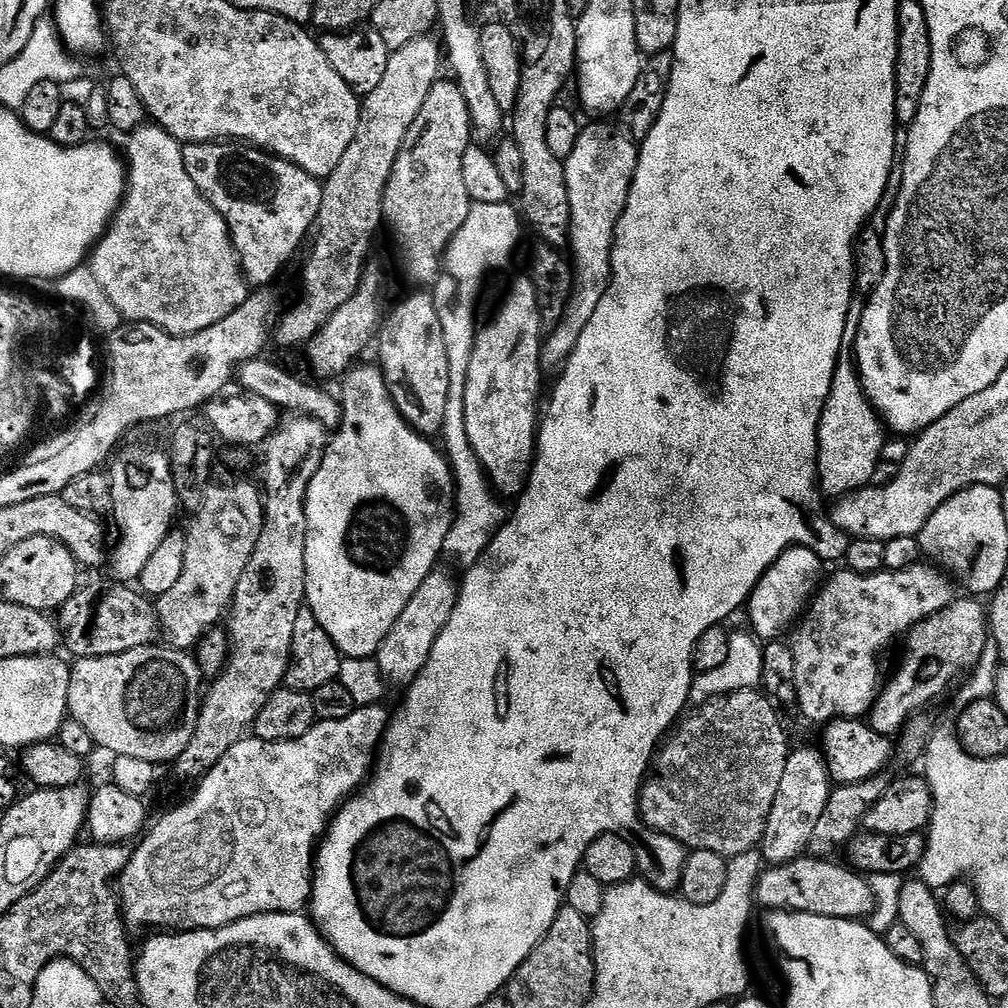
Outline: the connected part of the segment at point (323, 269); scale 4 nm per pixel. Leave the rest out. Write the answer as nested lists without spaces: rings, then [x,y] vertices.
[[[431,35],[414,38],[414,42],[406,42],[406,46],[395,49],[390,62],[386,62],[386,74],[382,77],[382,83],[363,97],[358,130],[354,130],[354,142],[350,142],[350,147],[346,149],[346,154],[342,154],[338,166],[334,166],[334,170],[323,181],[322,206],[310,233],[308,253],[307,248],[303,253],[304,265],[300,268],[300,297],[289,312],[287,309],[279,317],[274,329],[275,343],[277,340],[284,348],[303,349],[316,336],[317,330],[331,318],[334,310],[338,310],[338,306],[343,306],[345,302],[350,302],[350,298],[354,298],[354,290],[358,290],[360,279],[370,260],[368,251],[372,248],[372,239],[384,224],[386,182],[390,182],[394,162],[398,162],[398,150],[402,150],[402,142],[410,126],[414,126],[414,118],[418,118],[418,110],[422,110],[426,94],[430,94],[430,90],[442,76],[442,44],[439,39],[432,39]]]

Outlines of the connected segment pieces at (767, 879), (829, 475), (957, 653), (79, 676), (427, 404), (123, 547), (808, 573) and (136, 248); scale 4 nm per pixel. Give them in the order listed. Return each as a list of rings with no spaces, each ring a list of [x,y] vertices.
[[[807,854],[789,864],[768,866],[760,873],[754,889],[754,900],[761,909],[774,912],[801,912],[822,918],[863,921],[876,906],[876,896],[861,873],[831,859],[817,860]]]
[[[851,351],[841,352],[830,394],[820,415],[818,430],[818,488],[825,497],[839,498],[872,484],[876,465],[881,463],[880,451],[886,441],[885,425],[872,407],[868,395],[860,385],[858,369]]]
[[[960,598],[953,599],[953,602],[950,606],[946,606],[942,610],[938,610],[938,614],[926,617],[925,620],[915,624],[913,628],[911,628],[909,632],[906,633],[906,639],[903,641],[903,644],[905,643],[904,661],[902,661],[901,664],[897,666],[896,673],[894,673],[893,676],[889,678],[889,680],[887,677],[886,683],[883,685],[883,687],[881,687],[879,696],[877,696],[875,702],[872,703],[872,711],[870,713],[870,725],[872,729],[878,732],[878,734],[889,738],[895,737],[897,733],[900,732],[901,728],[904,727],[904,724],[907,723],[907,721],[910,720],[912,716],[916,715],[917,713],[923,713],[925,709],[928,708],[926,706],[928,703],[931,702],[931,700],[938,699],[939,696],[942,695],[943,692],[946,691],[952,683],[954,683],[953,685],[955,685],[957,681],[961,679],[961,677],[959,678],[959,676],[962,675],[963,672],[967,670],[967,668],[974,667],[975,664],[983,658],[984,647],[987,649],[990,644],[990,633],[988,630],[988,613],[986,611],[985,605],[981,603],[979,599],[968,599],[972,600],[960,600]]]
[[[153,642],[126,650],[126,654],[80,658],[75,663],[71,665],[68,716],[85,727],[90,738],[94,738],[97,749],[105,748],[112,752],[113,757],[143,758],[146,762],[164,766],[175,762],[182,750],[190,746],[190,738],[194,738],[194,730],[198,726],[202,699],[202,673],[195,655]]]
[[[420,290],[417,296],[404,300],[396,309],[385,315],[380,326],[378,345],[380,344],[380,360],[378,367],[384,375],[390,398],[394,406],[402,414],[402,418],[419,436],[436,438],[443,433],[446,418],[446,402],[450,398],[450,361],[446,359],[446,342],[442,338],[442,322],[438,322],[436,301],[427,291]]]
[[[132,444],[115,453],[110,464],[114,494],[110,516],[116,519],[116,532],[120,537],[116,540],[116,549],[110,552],[111,579],[126,585],[139,581],[146,561],[158,550],[162,538],[173,531],[172,519],[178,509],[173,469],[173,457],[152,444]]]
[[[788,548],[766,570],[752,595],[748,597],[746,613],[751,631],[761,641],[781,639],[801,619],[802,613],[809,607],[810,601],[821,583],[820,568],[822,562],[818,554],[809,548]]]
[[[143,126],[131,133],[127,140],[128,156],[126,155],[124,201],[120,203],[120,208],[113,216],[112,223],[108,225],[107,232],[90,253],[90,267],[94,278],[98,278],[98,284],[102,286],[102,290],[106,290],[106,298],[110,298],[110,302],[114,302],[114,306],[120,311],[121,317],[125,321],[153,324],[172,336],[189,336],[198,330],[206,330],[206,326],[214,326],[218,322],[222,322],[222,318],[226,318],[226,314],[234,314],[234,310],[238,310],[238,306],[242,306],[242,302],[246,302],[250,295],[250,285],[245,277],[244,269],[240,266],[236,249],[232,246],[232,236],[228,232],[228,224],[222,218],[222,214],[218,214],[218,210],[214,210],[212,203],[200,193],[198,186],[194,186],[194,178],[190,178],[190,174],[186,174],[184,149],[180,141],[175,140],[166,129]]]

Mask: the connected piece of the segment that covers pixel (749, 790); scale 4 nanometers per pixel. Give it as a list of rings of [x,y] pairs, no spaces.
[[[747,688],[746,690],[731,692],[725,696],[715,696],[712,700],[706,701],[706,703],[699,705],[692,711],[689,711],[675,725],[674,731],[663,741],[662,747],[655,753],[654,763],[651,765],[640,790],[640,819],[644,821],[644,825],[648,828],[653,828],[656,832],[674,838],[693,852],[708,850],[725,858],[746,854],[753,851],[763,841],[766,822],[770,818],[770,810],[774,806],[778,786],[782,786],[782,774],[786,774],[790,743],[788,744],[788,736],[784,733],[783,726],[780,725],[780,716],[776,713],[778,711],[777,705],[763,691]]]

